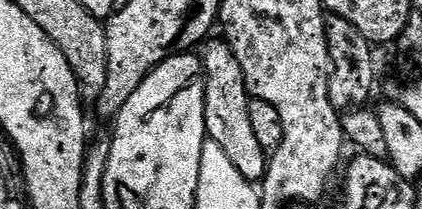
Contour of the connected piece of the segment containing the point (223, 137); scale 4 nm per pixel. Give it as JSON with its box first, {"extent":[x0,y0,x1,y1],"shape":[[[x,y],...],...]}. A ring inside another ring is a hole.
{"extent":[201,39,268,183],"shape":[[[210,39],[201,46],[202,74],[206,76],[206,98],[204,99],[204,123],[207,138],[224,150],[228,159],[251,183],[261,183],[266,178],[268,155],[252,131],[248,116],[248,107],[252,100],[251,90],[244,83],[244,71],[240,71],[240,62],[232,55],[225,40]]]}

